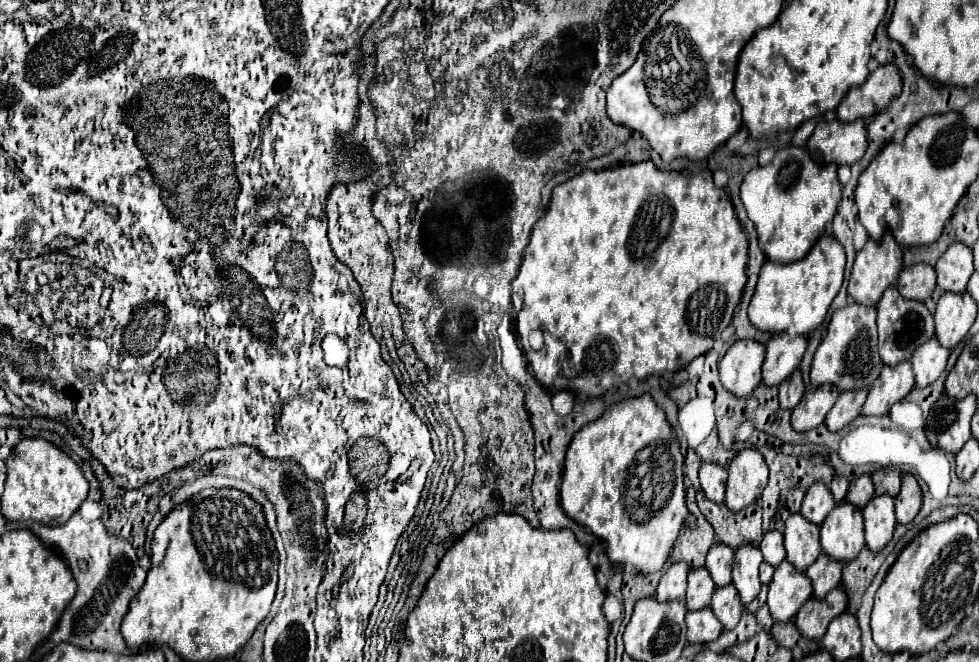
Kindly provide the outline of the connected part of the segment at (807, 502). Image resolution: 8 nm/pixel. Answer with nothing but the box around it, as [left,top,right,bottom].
[801,484,835,524]

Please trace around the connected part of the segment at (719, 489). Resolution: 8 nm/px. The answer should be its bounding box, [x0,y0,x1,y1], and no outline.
[699,464,727,504]

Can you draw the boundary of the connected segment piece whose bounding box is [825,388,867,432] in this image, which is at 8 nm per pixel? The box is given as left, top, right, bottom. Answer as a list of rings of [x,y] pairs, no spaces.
[[[851,390],[851,392],[841,392],[839,400],[835,402],[835,406],[829,410],[829,416],[825,420],[827,428],[831,432],[839,432],[841,428],[845,428],[847,424],[851,424],[859,414],[861,414],[861,406],[867,398],[867,390]]]

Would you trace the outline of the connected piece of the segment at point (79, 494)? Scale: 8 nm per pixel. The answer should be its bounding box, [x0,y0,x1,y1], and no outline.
[1,438,89,526]

